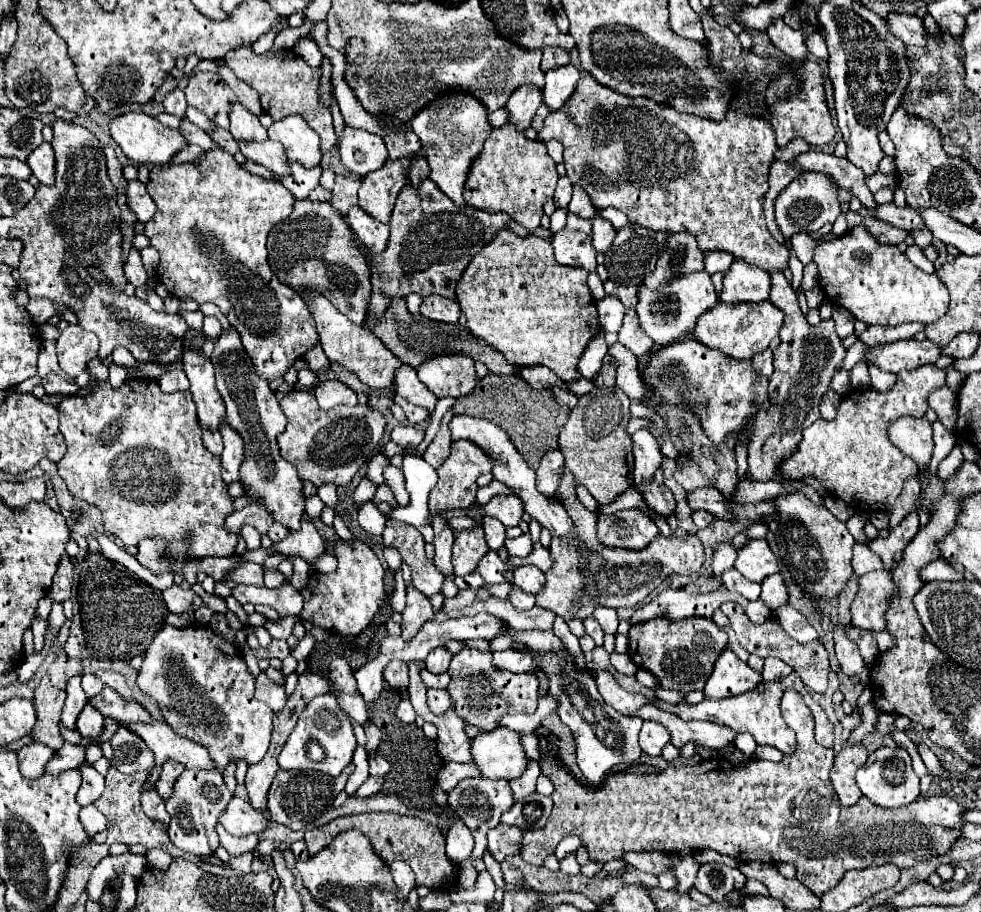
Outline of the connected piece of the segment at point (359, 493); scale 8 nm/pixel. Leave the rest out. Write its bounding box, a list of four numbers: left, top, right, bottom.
[352,478,376,508]

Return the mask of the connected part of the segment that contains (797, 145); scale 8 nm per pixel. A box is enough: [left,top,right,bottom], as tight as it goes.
[776,140,810,160]

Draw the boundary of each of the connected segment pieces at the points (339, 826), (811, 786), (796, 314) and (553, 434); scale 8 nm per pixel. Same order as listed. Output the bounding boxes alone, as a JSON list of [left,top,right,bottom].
[[304,812,458,890],[520,690,964,896],[748,270,846,482],[452,372,568,468]]

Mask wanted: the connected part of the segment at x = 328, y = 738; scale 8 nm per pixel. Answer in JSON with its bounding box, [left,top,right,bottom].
[278,694,356,778]

